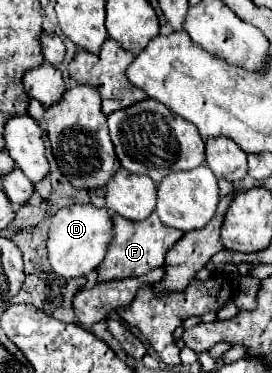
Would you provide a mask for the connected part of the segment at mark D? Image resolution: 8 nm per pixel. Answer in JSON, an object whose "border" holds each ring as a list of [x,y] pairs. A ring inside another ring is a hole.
{"border":[[[74,204],[68,208],[60,208],[52,216],[52,224],[50,224],[48,260],[54,272],[64,278],[84,276],[100,266],[112,242],[112,236],[114,236],[112,212],[108,208],[96,208],[92,204]]]}

